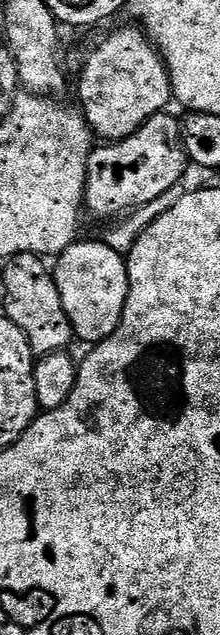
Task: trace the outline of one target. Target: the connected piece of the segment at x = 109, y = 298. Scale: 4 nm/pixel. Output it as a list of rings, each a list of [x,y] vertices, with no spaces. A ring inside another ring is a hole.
[[[77,239],[75,244],[60,253],[54,264],[54,275],[75,339],[85,340],[88,346],[95,346],[114,334],[122,318],[128,297],[128,265],[125,257],[109,244],[99,239],[84,239]]]

